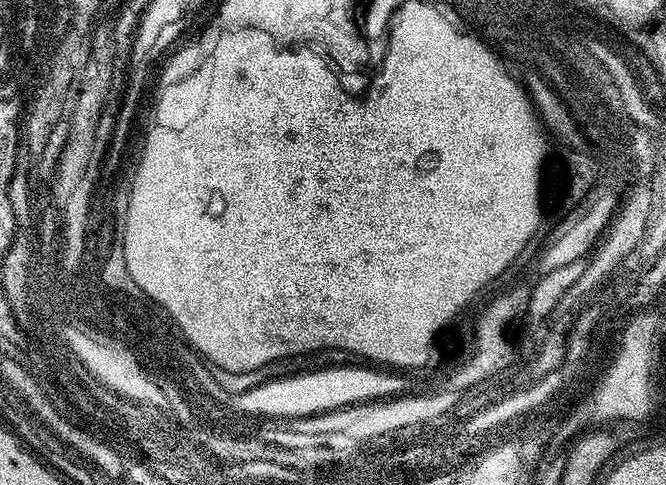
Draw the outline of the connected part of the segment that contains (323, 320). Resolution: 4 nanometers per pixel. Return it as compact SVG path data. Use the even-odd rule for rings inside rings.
M397 3L397 4L396 4L396 5L395 5L395 8L394 8L394 11L393 11L393 12L392 12L392 13L391 13L391 15L392 15L392 17L393 17L393 18L394 18L394 42L392 42L392 52L385 52L385 53L386 53L386 55L388 55L388 64L384 64L384 69L383 69L383 70L382 70L382 74L381 74L381 76L379 76L379 78L371 78L371 80L370 80L370 83L369 83L369 85L368 85L368 91L367 91L367 93L366 93L366 95L365 95L365 96L364 96L364 100L363 100L363 102L362 102L362 103L361 103L361 104L352 104L352 100L344 100L344 96L340 96L340 88L336 88L336 80L332 80L332 69L331 69L331 68L329 68L329 66L326 66L326 64L320 64L320 61L321 61L321 60L322 60L322 58L321 58L321 57L320 57L320 56L317 56L317 57L316 57L316 58L313 58L313 57L312 57L312 53L309 53L309 52L304 52L304 53L302 53L302 54L298 54L298 55L297 55L297 57L298 57L298 58L299 58L299 59L300 59L300 60L302 60L302 62L304 62L304 64L302 64L302 66L300 66L300 68L298 68L298 72L296 72L296 56L292 56L292 55L291 55L291 54L290 54L290 52L280 52L280 48L272 48L272 40L268 40L268 36L260 36L260 32L236 32L236 31L235 31L235 32L229 32L229 34L228 34L228 37L227 37L227 38L226 38L226 42L225 42L225 44L216 44L216 92L208 92L208 116L200 116L200 124L184 124L184 132L146 132L146 142L148 142L148 145L146 145L146 146L145 146L145 148L144 148L144 153L142 153L142 154L141 154L141 156L138 156L138 163L137 163L137 164L136 164L136 165L135 165L135 169L136 169L136 176L135 176L135 177L134 177L134 178L133 178L133 192L132 192L132 193L131 193L131 194L130 194L130 219L129 219L129 269L130 269L130 272L131 272L131 273L132 273L132 274L136 274L136 275L138 275L138 278L139 278L139 279L140 279L140 280L141 280L141 281L142 281L142 282L144 282L144 283L146 283L146 286L147 286L147 287L148 287L148 288L149 288L149 289L150 289L150 290L152 290L152 291L154 291L154 294L155 294L155 295L156 295L156 297L158 297L158 299L159 299L159 300L164 300L164 301L165 301L165 302L166 302L166 303L167 303L167 304L168 304L168 305L169 305L169 307L172 307L172 308L173 308L173 310L175 310L175 312L176 312L176 317L177 317L177 318L178 318L178 320L179 320L179 321L180 321L180 322L182 322L182 323L184 323L184 325L185 325L185 329L186 329L186 330L187 330L187 332L189 332L189 334L191 334L191 336L192 336L192 340L196 340L196 341L198 341L198 343L199 343L199 344L200 344L200 345L201 345L201 347L202 347L202 348L205 348L205 349L206 349L206 351L208 351L208 356L213 356L213 357L214 357L214 359L215 359L215 360L216 360L216 361L217 361L217 362L219 362L219 364L228 364L228 365L230 365L230 366L242 366L242 367L243 367L243 368L244 368L244 371L245 371L245 372L249 372L249 371L250 371L250 370L254 370L254 369L255 369L255 368L257 368L257 367L258 367L258 366L266 366L266 365L267 365L267 364L269 364L269 363L270 363L270 362L274 362L274 361L275 361L275 360L284 360L284 359L285 359L285 358L286 358L286 357L287 357L287 356L293 356L293 355L294 355L294 354L306 354L306 353L307 353L307 352L321 352L321 351L322 351L322 350L323 350L323 349L324 349L324 348L341 348L341 349L342 349L342 350L350 350L350 351L351 351L351 352L353 352L353 353L354 353L354 354L358 354L358 355L359 355L359 356L365 356L365 357L366 357L366 358L370 358L370 359L371 359L371 360L373 360L373 359L374 359L374 358L378 358L378 359L379 359L379 360L380 360L380 361L381 361L381 362L390 362L390 363L391 363L391 364L392 364L392 366L393 366L393 369L396 369L396 370L399 370L399 369L400 369L400 368L401 368L401 367L402 367L402 366L407 366L407 365L408 365L408 364L416 364L416 363L421 363L421 362L426 362L426 358L427 358L427 357L428 357L428 356L431 356L431 354L432 354L432 346L433 346L433 344L435 344L435 342L436 342L436 335L437 335L437 334L438 334L438 332L439 332L439 331L440 331L440 330L442 330L442 328L443 328L443 326L444 326L444 325L445 325L445 323L446 323L446 321L447 321L447 320L448 320L448 319L449 319L449 318L451 318L451 317L452 317L452 316L453 316L453 315L454 315L454 314L455 314L455 312L456 312L456 311L457 311L457 310L458 310L458 306L459 306L459 305L460 305L460 306L462 306L462 305L464 305L464 302L463 302L463 301L464 301L464 300L465 300L465 299L466 299L466 300L468 300L468 298L467 298L467 297L466 297L466 294L470 294L470 293L471 293L471 291L473 291L473 290L474 290L474 286L479 286L479 285L480 285L480 283L481 283L481 282L482 282L482 278L486 278L486 277L487 277L487 276L496 276L496 274L495 274L495 272L496 272L496 271L497 271L497 270L498 270L498 269L500 269L500 268L504 268L504 264L507 264L507 263L508 263L508 260L512 260L512 256L514 256L514 255L515 255L515 254L516 254L516 252L517 252L517 249L518 249L518 248L520 248L520 244L524 244L524 240L528 240L528 232L532 232L532 228L536 228L536 219L537 219L537 218L538 218L538 206L537 206L537 205L536 205L536 178L530 178L530 176L536 176L536 152L534 152L534 146L536 146L536 124L532 124L532 120L533 120L533 112L532 112L532 111L529 111L529 109L528 109L528 104L527 104L527 102L526 102L526 100L525 100L525 98L524 98L524 97L522 97L522 96L520 96L520 92L518 92L518 91L517 91L517 88L516 88L516 85L515 85L515 84L512 84L512 79L510 79L510 77L509 77L509 76L507 76L507 75L505 75L505 72L499 72L499 69L495 69L495 60L494 60L494 59L493 59L493 58L492 58L492 56L490 56L490 55L489 55L489 54L488 54L488 52L485 52L485 51L484 51L484 49L483 49L483 48L480 48L480 47L479 47L479 45L478 45L478 44L477 44L477 42L474 42L474 41L473 41L473 39L467 39L467 38L466 38L466 37L464 37L464 36L462 36L462 35L457 35L457 32L453 32L453 30L452 30L452 28L449 28L449 26L448 26L448 24L444 24L444 22L443 22L443 21L440 21L440 17L439 17L439 16L436 16L436 13L434 13L434 12L431 12L431 9L428 9L428 8L427 8L427 7L426 7L426 6L425 6L425 5L424 5L424 4L422 4L422 5L415 5L415 6L402 6L402 5L401 5L401 4L399 4L399 3Z

